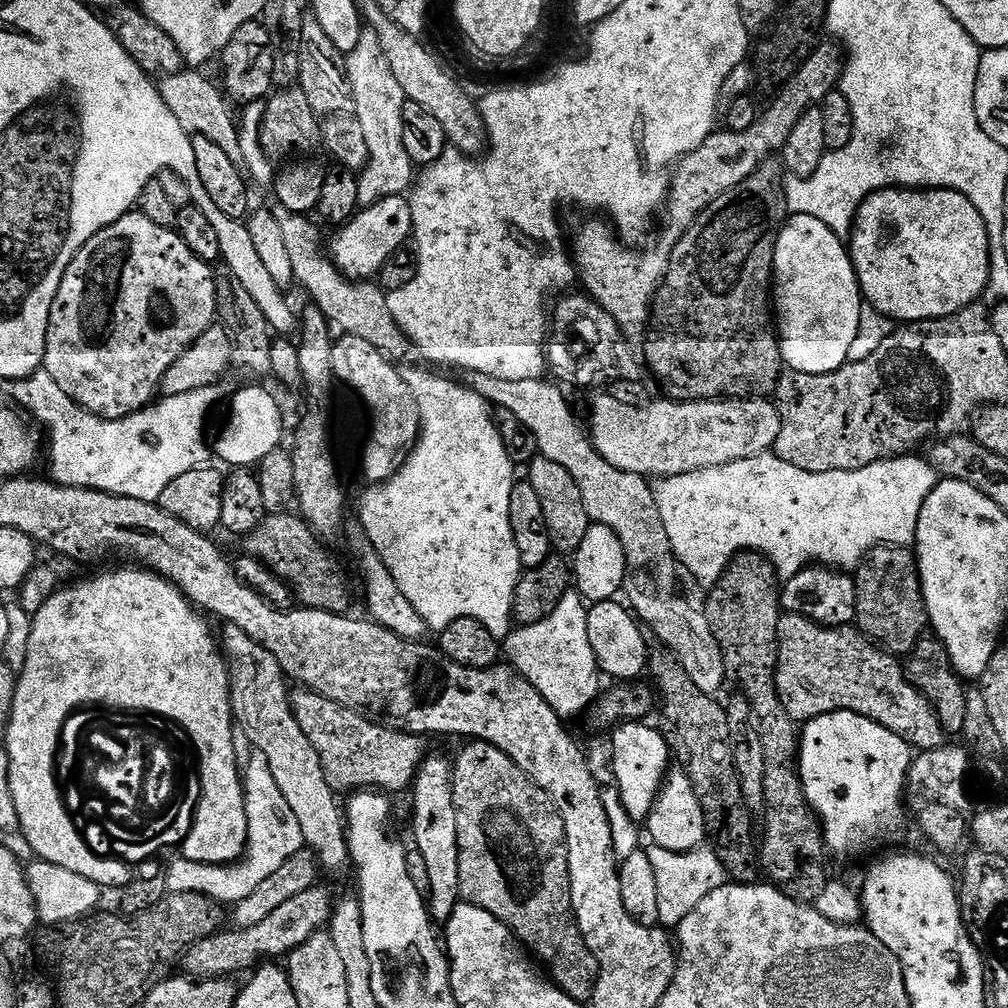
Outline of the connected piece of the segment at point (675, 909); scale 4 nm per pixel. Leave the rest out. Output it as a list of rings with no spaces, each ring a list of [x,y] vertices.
[[[655,846],[647,849],[650,866],[654,870],[654,882],[657,883],[658,914],[660,924],[675,926],[706,898],[706,894],[714,894],[726,883],[724,867],[716,854],[715,847],[701,846],[689,852],[670,852]]]

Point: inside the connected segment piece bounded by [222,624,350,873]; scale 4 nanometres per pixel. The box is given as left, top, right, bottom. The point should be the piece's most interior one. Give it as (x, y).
(261, 705)

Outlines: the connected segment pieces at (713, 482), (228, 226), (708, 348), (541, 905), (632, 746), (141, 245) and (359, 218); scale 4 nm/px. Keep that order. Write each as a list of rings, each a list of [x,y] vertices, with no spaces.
[[[764,452],[754,458],[730,462],[726,466],[714,466],[690,474],[678,474],[677,476],[657,479],[654,484],[656,505],[658,506],[658,514],[662,514],[662,526],[666,526],[666,534],[670,534],[670,546],[673,554],[676,555],[677,565],[683,571],[685,568],[704,587],[704,590],[711,590],[715,586],[718,578],[722,578],[726,566],[740,552],[760,552],[772,563],[777,577],[781,581],[794,578],[794,574],[813,566],[852,570],[859,564],[860,559],[877,544],[908,546],[915,541],[918,530],[918,514],[922,514],[922,506],[926,502],[930,490],[934,490],[934,486],[938,483],[938,473],[928,464],[927,459],[920,457],[919,460],[918,457],[919,455],[916,454],[896,456],[892,460],[879,460],[862,470],[854,470],[853,472],[807,472],[806,470],[798,470],[798,466],[790,466],[790,462],[782,462],[782,458],[778,458],[772,452]]]
[[[194,190],[191,194],[191,205],[199,209],[202,215],[210,223],[211,227],[216,233],[219,246],[219,259],[225,262],[227,268],[230,270],[230,275],[241,293],[254,300],[255,304],[260,307],[267,324],[273,333],[280,336],[288,336],[298,324],[296,314],[290,310],[287,300],[284,298],[281,285],[274,282],[273,278],[267,273],[266,266],[262,264],[262,260],[258,255],[258,250],[254,247],[254,242],[251,241],[250,232],[247,225],[243,221],[238,221],[226,217],[226,214],[219,210],[214,202],[207,202],[202,199],[201,193]]]
[[[765,162],[761,164],[758,170],[754,170],[754,174],[750,174],[750,178],[746,178],[746,182],[742,182],[734,190],[730,190],[726,194],[722,194],[714,202],[710,202],[710,206],[699,209],[695,213],[696,221],[687,229],[683,229],[682,235],[678,243],[676,243],[672,249],[670,249],[668,254],[668,268],[664,271],[664,280],[660,284],[659,290],[656,292],[656,296],[652,299],[652,311],[650,313],[650,319],[648,321],[648,326],[646,329],[646,335],[643,337],[642,343],[644,343],[644,358],[642,354],[642,360],[648,363],[648,368],[652,371],[652,376],[657,380],[658,383],[664,387],[663,395],[669,400],[676,400],[680,403],[686,401],[708,401],[708,400],[722,400],[722,399],[765,399],[770,395],[773,395],[776,390],[777,383],[780,380],[781,372],[785,371],[786,365],[782,354],[780,353],[780,342],[778,337],[777,329],[774,327],[774,308],[770,303],[770,297],[774,292],[774,277],[772,274],[772,267],[774,266],[774,254],[776,253],[776,242],[779,236],[779,231],[783,228],[783,223],[786,219],[786,203],[784,201],[784,180],[785,173],[782,171],[781,165],[779,163],[772,164],[773,162]]]
[[[468,742],[465,744],[468,745],[461,750],[460,757],[454,760],[452,764],[452,793],[454,794],[454,810],[458,818],[458,882],[460,883],[461,901],[486,910],[486,914],[494,914],[494,918],[498,918],[498,922],[505,924],[511,930],[513,937],[519,943],[521,940],[525,944],[523,947],[537,961],[540,959],[548,967],[546,972],[552,983],[557,984],[567,996],[581,1002],[591,1001],[592,992],[596,989],[596,977],[600,975],[600,967],[594,958],[594,954],[586,946],[586,942],[580,933],[580,927],[576,925],[576,916],[572,913],[570,866],[568,865],[568,847],[566,846],[566,834],[562,826],[562,818],[558,814],[552,799],[505,752],[498,750],[492,744],[483,742]]]
[[[629,722],[619,725],[611,733],[612,772],[616,775],[614,787],[620,792],[626,814],[637,822],[647,821],[670,768],[668,741],[659,727],[651,728],[650,725],[648,722]]]
[[[135,210],[127,212],[122,218],[118,218],[118,222],[114,222],[103,228],[98,234],[94,234],[94,238],[90,238],[90,242],[86,242],[86,246],[82,246],[82,250],[78,250],[78,254],[70,262],[70,266],[62,278],[62,286],[58,286],[54,306],[50,310],[43,371],[48,372],[50,378],[54,378],[54,382],[58,382],[58,386],[62,386],[64,393],[75,404],[82,406],[90,414],[101,416],[104,420],[126,418],[130,414],[142,411],[143,408],[153,403],[166,370],[170,370],[170,366],[174,366],[174,362],[178,362],[178,358],[192,345],[192,341],[199,338],[209,326],[217,323],[216,286],[218,280],[217,277],[212,277],[212,269],[214,268],[211,263],[200,260],[191,252],[176,230],[154,226],[154,222],[150,222],[150,218],[146,218],[141,212]]]
[[[401,194],[382,198],[361,207],[356,215],[339,229],[330,244],[330,256],[340,273],[353,282],[368,282],[379,273],[390,254],[401,251],[412,236],[412,211],[408,196]]]

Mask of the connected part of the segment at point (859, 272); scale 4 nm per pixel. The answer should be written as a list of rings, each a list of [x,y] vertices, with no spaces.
[[[895,187],[882,188],[878,192],[873,192],[861,202],[860,208],[856,212],[850,233],[850,255],[863,299],[880,311],[882,315],[888,316],[893,322],[937,320],[943,316],[949,316],[977,303],[983,297],[984,289],[988,286],[988,269],[990,267],[988,263],[988,231],[984,225],[984,219],[982,214],[978,214],[978,210],[974,210],[974,204],[970,202],[970,198],[966,198],[961,192],[951,192],[949,188],[909,190]]]

